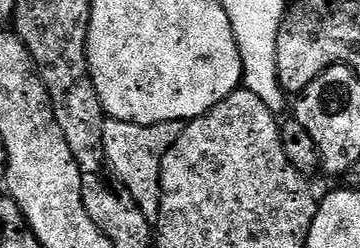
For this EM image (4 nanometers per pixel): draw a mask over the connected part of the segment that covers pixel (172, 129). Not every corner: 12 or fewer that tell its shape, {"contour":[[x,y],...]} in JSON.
{"contour":[[182,120],[104,121],[104,159],[138,210],[160,217],[162,158]]}

